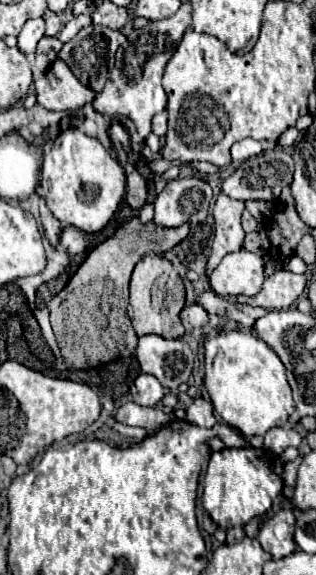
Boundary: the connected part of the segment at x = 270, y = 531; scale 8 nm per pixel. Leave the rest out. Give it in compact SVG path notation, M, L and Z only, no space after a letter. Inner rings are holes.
M284 508L276 512L260 530L258 542L266 552L272 554L272 558L284 558L296 550L294 542L294 512L292 508Z

